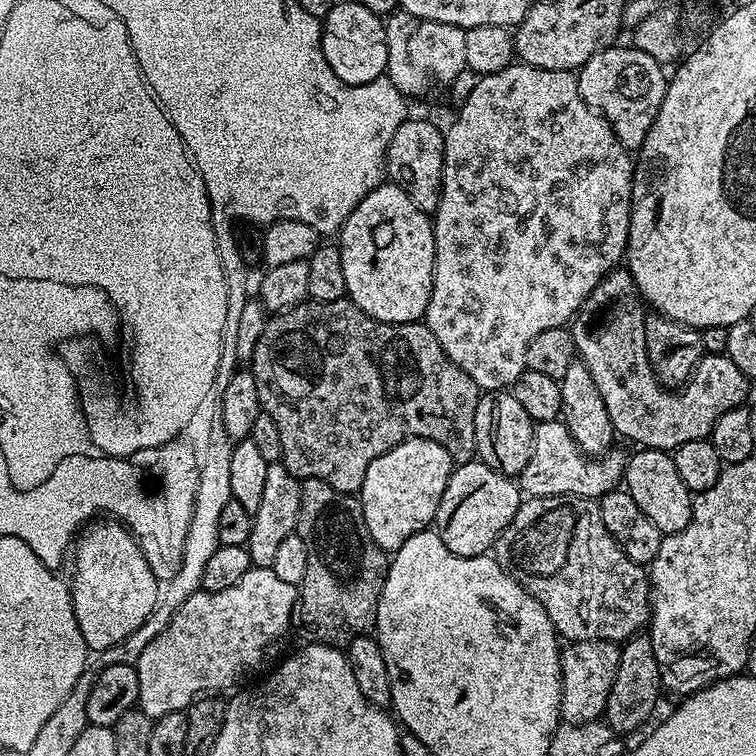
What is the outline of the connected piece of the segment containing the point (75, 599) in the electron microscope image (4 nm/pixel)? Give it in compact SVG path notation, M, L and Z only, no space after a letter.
M115 518L93 519L77 535L74 541L74 556L75 552L76 577L70 580L74 618L78 622L78 630L82 630L82 638L86 642L89 653L105 652L111 647L118 646L130 634L134 634L134 630L138 630L138 626L142 626L142 622L150 618L162 588L154 570L150 570L150 562L146 560L146 554L142 552L140 544L132 536L132 530Z

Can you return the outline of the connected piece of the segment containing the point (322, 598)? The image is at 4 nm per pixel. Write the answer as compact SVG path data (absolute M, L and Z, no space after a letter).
M305 480L300 485L302 490L302 506L298 510L298 522L296 523L295 535L302 538L302 542L306 542L306 578L302 578L302 582L298 585L298 595L296 597L296 610L294 613L295 623L300 624L302 631L308 635L309 641L318 644L330 644L333 646L347 645L349 640L355 636L365 635L376 623L376 607L380 601L382 594L382 586L384 579L388 577L389 557L386 555L385 549L379 548L374 542L374 538L370 538L370 530L366 530L366 522L362 514L362 506L359 499L351 492L339 492L334 490L334 486L330 486L321 480Z

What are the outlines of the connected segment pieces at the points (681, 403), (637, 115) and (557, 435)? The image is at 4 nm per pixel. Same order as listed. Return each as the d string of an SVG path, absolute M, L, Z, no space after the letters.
M620 266L615 270L608 272L602 278L602 282L598 282L598 286L594 286L594 290L582 302L582 306L576 311L575 316L570 321L570 331L572 333L572 342L576 347L576 356L579 363L586 366L586 370L590 370L590 378L594 380L594 386L598 386L598 394L602 394L602 402L606 402L606 414L610 414L610 422L612 423L612 431L617 437L625 436L628 440L633 440L636 446L640 448L662 448L665 450L674 450L678 446L682 446L682 442L694 442L695 440L707 440L712 435L712 427L714 422L718 422L718 418L722 418L722 414L726 414L726 410L741 407L745 403L744 399L748 396L748 387L750 381L746 374L742 374L742 370L738 370L738 366L734 366L734 362L730 362L727 354L705 354L698 362L698 366L692 371L692 376L685 384L681 384L675 390L669 390L664 385L656 381L654 370L648 361L648 347L644 344L644 318L646 315L645 305L642 303L637 291L636 284L632 281L632 276L628 273L627 267Z
M613 46L596 52L578 70L576 81L580 97L609 124L622 146L639 150L654 118L662 106L662 98L668 89L669 77L665 65L635 46Z
M563 419L541 420L535 425L530 460L518 475L520 491L525 497L586 496L599 498L615 492L624 479L625 453L608 450L595 457L585 455L574 442Z

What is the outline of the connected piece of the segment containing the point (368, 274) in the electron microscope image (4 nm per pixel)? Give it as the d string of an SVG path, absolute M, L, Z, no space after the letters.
M391 182L370 190L340 227L338 247L342 254L342 274L346 274L346 296L353 304L370 314L370 318L391 324L415 324L423 317L432 293L434 234L429 213L418 210L406 198L406 190Z

